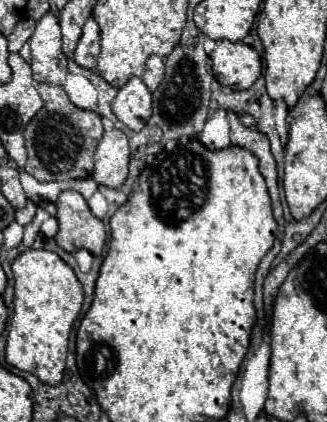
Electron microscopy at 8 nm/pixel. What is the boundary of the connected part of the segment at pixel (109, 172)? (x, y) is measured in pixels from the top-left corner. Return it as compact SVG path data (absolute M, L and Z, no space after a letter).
M116 128L106 130L94 158L94 180L108 188L122 188L130 166L130 146L126 134Z

